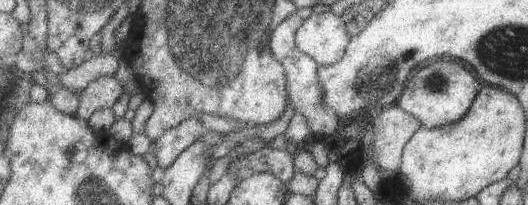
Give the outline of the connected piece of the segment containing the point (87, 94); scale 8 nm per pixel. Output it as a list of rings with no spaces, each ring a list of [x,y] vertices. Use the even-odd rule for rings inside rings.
[[[115,75],[101,76],[80,94],[80,105],[76,115],[81,119],[88,120],[97,110],[113,109],[124,92],[124,84]]]

